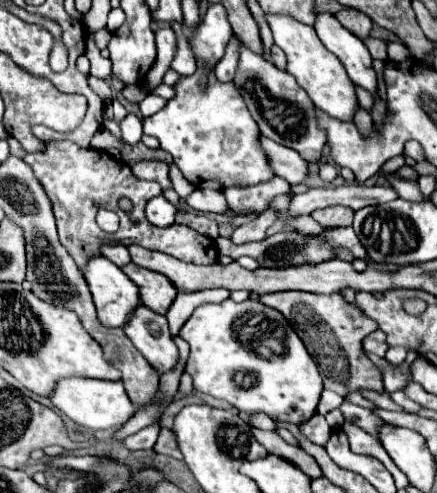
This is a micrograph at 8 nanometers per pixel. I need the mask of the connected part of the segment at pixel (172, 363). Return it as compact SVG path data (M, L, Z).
M138 307L124 327L124 333L158 373L168 373L178 367L178 347L170 337L164 315L158 315L148 307Z

